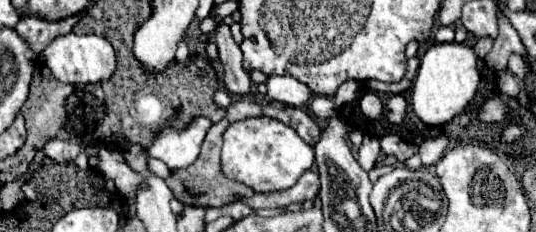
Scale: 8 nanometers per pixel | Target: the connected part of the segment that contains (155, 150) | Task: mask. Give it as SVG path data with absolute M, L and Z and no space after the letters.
M197 117L183 131L163 127L157 133L157 139L147 149L149 155L167 163L171 171L187 169L199 155L201 141L213 123L207 117Z

